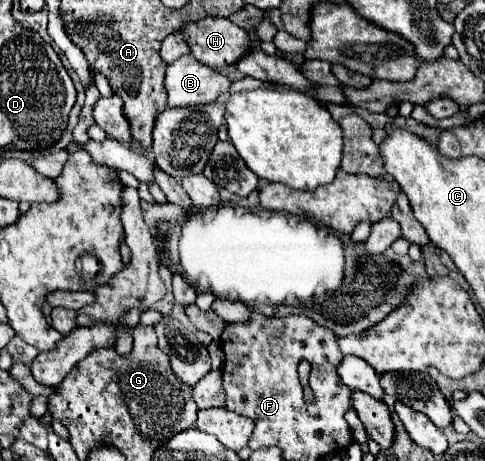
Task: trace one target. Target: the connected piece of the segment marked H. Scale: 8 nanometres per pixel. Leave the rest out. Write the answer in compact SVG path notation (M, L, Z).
M203 18L185 24L183 36L191 54L211 68L233 66L251 50L249 32L235 26L229 18Z

